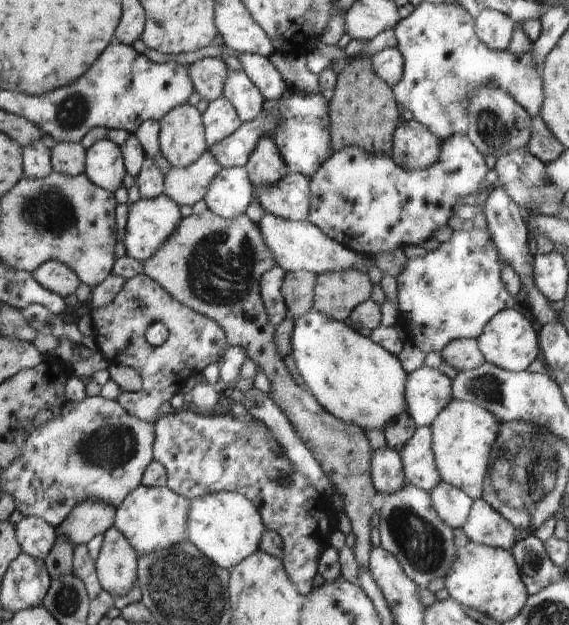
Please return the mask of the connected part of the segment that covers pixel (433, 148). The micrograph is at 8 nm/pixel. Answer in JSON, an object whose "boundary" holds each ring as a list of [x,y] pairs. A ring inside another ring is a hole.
{"boundary":[[[404,120],[394,133],[392,158],[409,170],[430,168],[440,159],[442,141],[427,126]]]}

